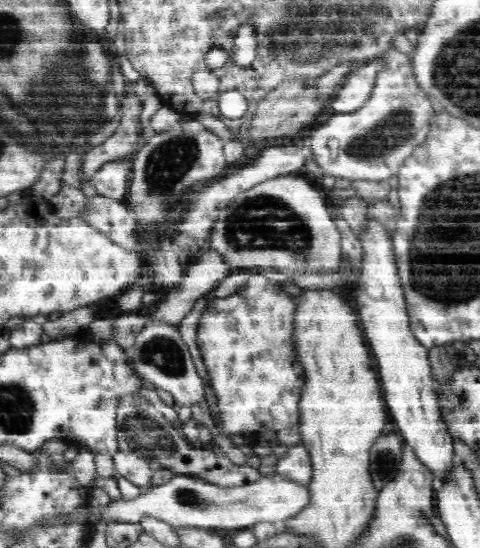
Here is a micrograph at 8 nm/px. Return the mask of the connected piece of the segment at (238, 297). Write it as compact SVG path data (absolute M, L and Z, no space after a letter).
M250 274L250 282L247 284L228 298L218 298L218 314L204 314L198 326L197 346L218 398L222 420L218 430L226 434L244 435L244 432L297 427L300 424L302 388L306 379L291 339L296 312L294 298L284 294L280 286L262 274Z

